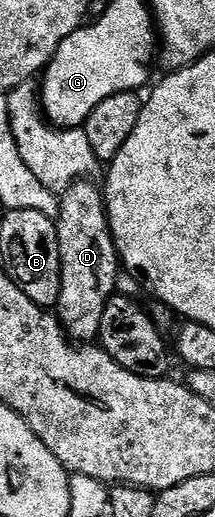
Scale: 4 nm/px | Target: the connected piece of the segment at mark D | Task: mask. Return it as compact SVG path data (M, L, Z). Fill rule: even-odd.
M79 180L61 191L56 219L62 273L56 313L63 330L78 344L90 344L97 339L104 308L118 289L120 273L118 250L114 247L110 218L106 214L106 199L103 191L92 183Z

